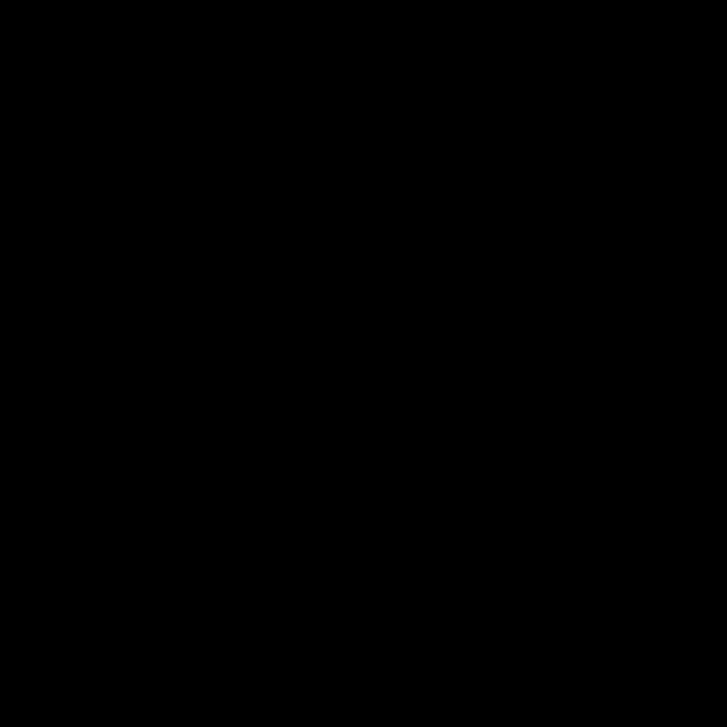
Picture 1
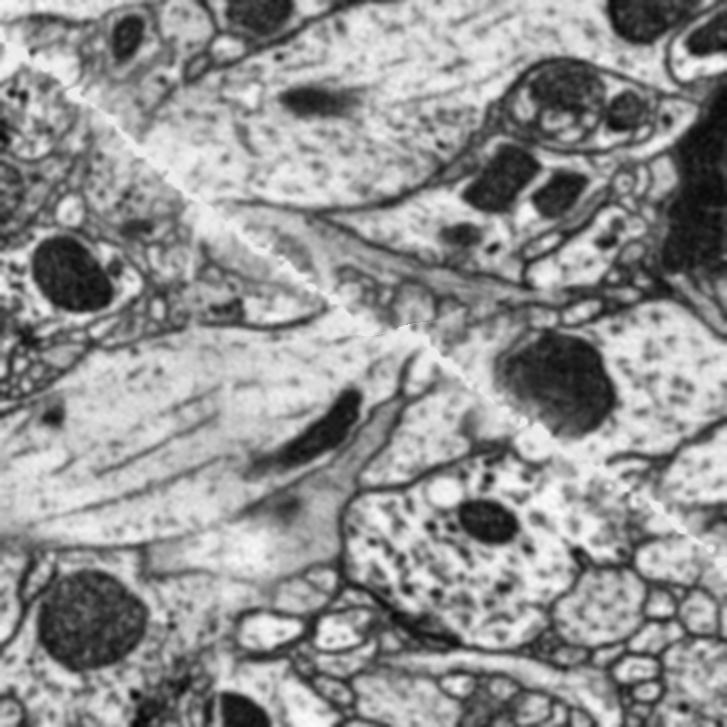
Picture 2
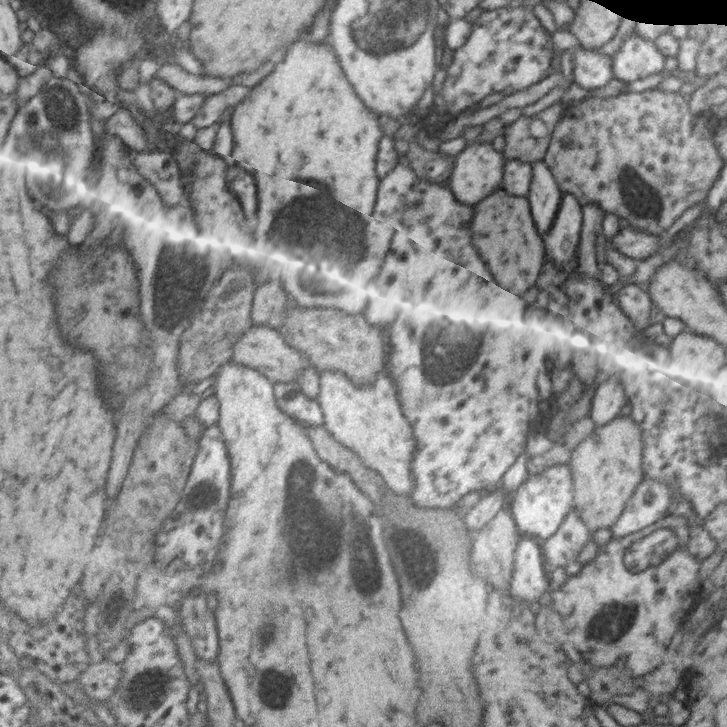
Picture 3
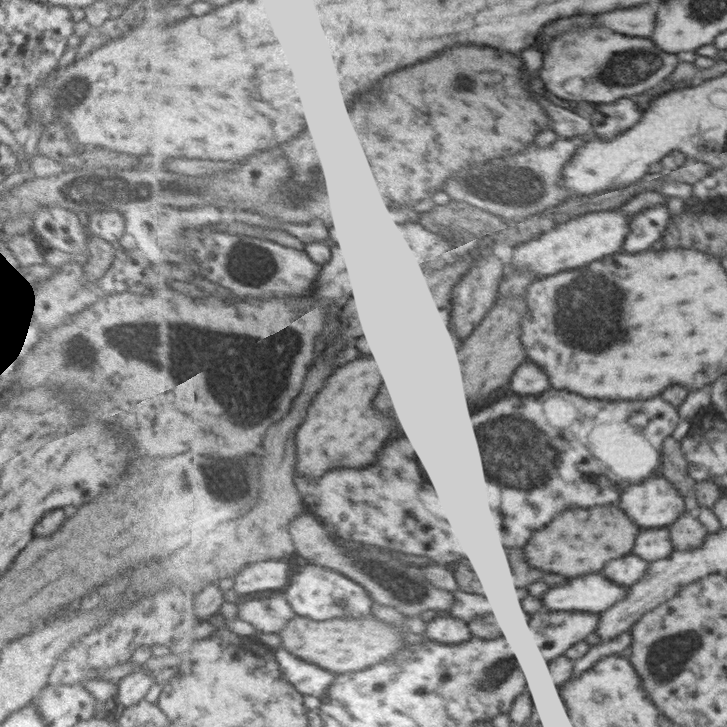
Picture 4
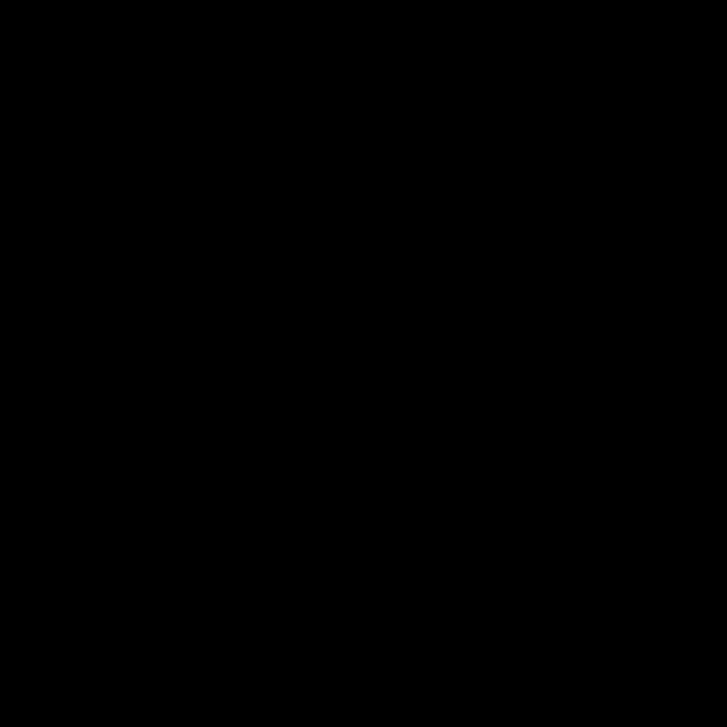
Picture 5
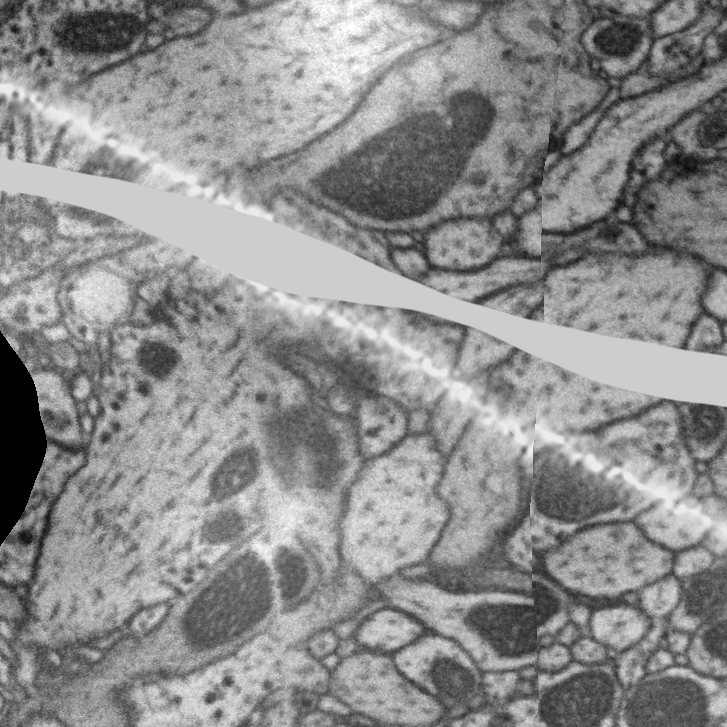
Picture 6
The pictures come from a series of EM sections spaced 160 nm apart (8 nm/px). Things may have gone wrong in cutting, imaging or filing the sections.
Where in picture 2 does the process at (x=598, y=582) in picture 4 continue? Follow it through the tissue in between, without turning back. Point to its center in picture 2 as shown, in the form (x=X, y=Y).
(x=634, y=670)

